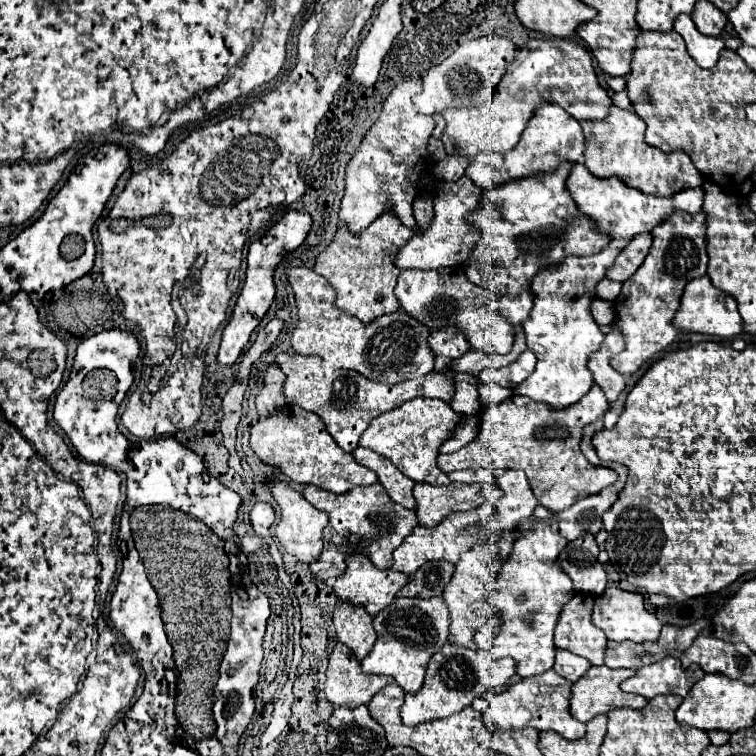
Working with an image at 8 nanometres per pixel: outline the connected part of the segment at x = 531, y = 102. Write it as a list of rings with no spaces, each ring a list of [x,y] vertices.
[[[531,39],[515,55],[515,61],[507,67],[499,89],[491,95],[491,101],[479,107],[445,109],[443,119],[447,123],[441,141],[449,155],[473,157],[481,151],[507,151],[517,145],[527,121],[535,109],[543,103],[557,103],[575,119],[603,119],[611,99],[599,85],[589,49],[577,41],[563,39]]]

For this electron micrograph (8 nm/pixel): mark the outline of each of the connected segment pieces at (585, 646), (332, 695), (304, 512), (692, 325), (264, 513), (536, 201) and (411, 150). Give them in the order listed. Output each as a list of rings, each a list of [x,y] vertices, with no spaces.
[[[575,595],[565,605],[565,609],[559,613],[559,621],[557,621],[557,627],[555,627],[555,647],[569,649],[569,651],[589,659],[591,665],[603,665],[603,651],[605,651],[607,637],[599,627],[595,627],[591,623],[593,605],[595,605],[595,601],[593,601],[591,595]]]
[[[337,643],[329,667],[327,667],[327,681],[325,681],[325,695],[327,699],[337,705],[357,707],[361,703],[369,703],[371,697],[391,683],[387,675],[367,675],[361,671],[361,663],[351,649],[343,643]]]
[[[273,479],[271,493],[273,493],[273,499],[277,501],[277,505],[281,507],[281,521],[275,527],[275,537],[279,539],[279,543],[285,547],[285,551],[289,555],[293,555],[301,563],[309,565],[311,561],[315,561],[315,557],[319,557],[319,553],[323,549],[323,535],[321,533],[329,521],[327,513],[315,509],[311,503],[307,503],[307,499],[299,491],[295,491],[289,485],[279,483],[277,479]]]
[[[707,275],[687,283],[685,293],[681,297],[681,307],[673,319],[673,325],[677,325],[683,331],[709,333],[709,335],[717,335],[717,337],[733,337],[743,331],[743,319],[739,315],[737,301],[731,295],[723,293],[721,289],[713,287],[713,283]]]
[[[255,503],[253,505],[253,509],[251,509],[251,525],[253,525],[257,535],[269,539],[271,537],[269,527],[273,525],[273,521],[275,521],[275,511],[271,509],[271,505],[267,505],[267,503]]]
[[[563,161],[551,173],[535,173],[535,177],[485,191],[481,207],[469,217],[481,231],[481,239],[465,263],[465,275],[475,285],[483,283],[499,299],[499,313],[513,325],[527,319],[535,299],[531,281],[541,269],[557,265],[569,255],[599,253],[609,245],[607,233],[599,233],[599,227],[585,213],[579,213],[571,193],[567,193],[567,173],[573,165]]]
[[[419,81],[399,83],[383,103],[383,111],[375,125],[363,137],[359,149],[347,165],[345,173],[345,195],[341,199],[339,219],[347,223],[353,233],[367,229],[367,225],[377,219],[387,207],[393,207],[403,225],[417,231],[411,203],[417,195],[417,181],[425,169],[427,141],[435,129],[431,115],[421,115],[411,103],[411,97],[421,91]]]

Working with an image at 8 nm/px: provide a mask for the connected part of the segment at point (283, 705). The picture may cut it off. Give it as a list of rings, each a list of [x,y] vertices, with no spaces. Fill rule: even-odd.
[[[291,673],[289,681],[281,689],[281,695],[279,695],[279,699],[275,703],[275,711],[271,715],[271,723],[267,725],[265,733],[261,735],[261,741],[269,741],[269,737],[277,737],[287,727],[289,717],[291,717],[291,703],[293,703],[293,693],[291,693],[293,681],[295,681],[295,675]]]

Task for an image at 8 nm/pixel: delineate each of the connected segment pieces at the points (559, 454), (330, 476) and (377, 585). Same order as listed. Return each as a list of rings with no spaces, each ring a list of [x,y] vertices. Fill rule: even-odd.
[[[593,385],[589,393],[581,397],[581,401],[559,411],[551,411],[547,405],[535,401],[527,405],[503,401],[499,405],[485,409],[483,429],[469,445],[465,445],[455,453],[439,455],[437,465],[445,473],[455,469],[479,469],[479,467],[501,469],[501,465],[509,469],[523,469],[537,501],[549,511],[559,513],[569,505],[573,505],[575,501],[601,493],[601,489],[617,481],[617,473],[613,469],[591,465],[579,449],[581,429],[591,419],[601,417],[607,411],[607,407],[609,407],[607,399],[597,385]],[[459,463],[485,463],[485,465],[459,465]]]
[[[299,405],[285,407],[271,417],[259,419],[251,427],[251,449],[265,465],[281,469],[293,483],[311,483],[331,493],[345,493],[355,485],[371,485],[377,481],[377,475],[371,469],[359,465],[351,453],[343,451],[333,441],[331,433],[327,433],[327,427],[315,413],[305,411]]]
[[[359,553],[347,557],[347,567],[345,567],[345,573],[337,577],[335,585],[333,585],[333,591],[339,599],[349,599],[351,603],[355,605],[365,605],[367,613],[371,617],[375,617],[379,611],[383,611],[385,607],[389,607],[393,601],[395,601],[395,595],[397,591],[407,585],[409,577],[403,575],[403,573],[397,573],[393,569],[375,569],[375,565],[371,565],[371,559],[369,557],[363,557]]]

